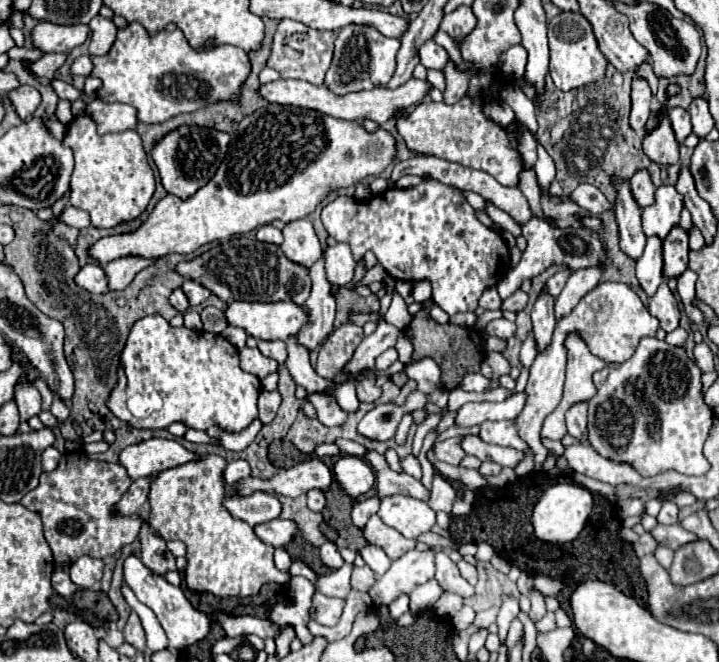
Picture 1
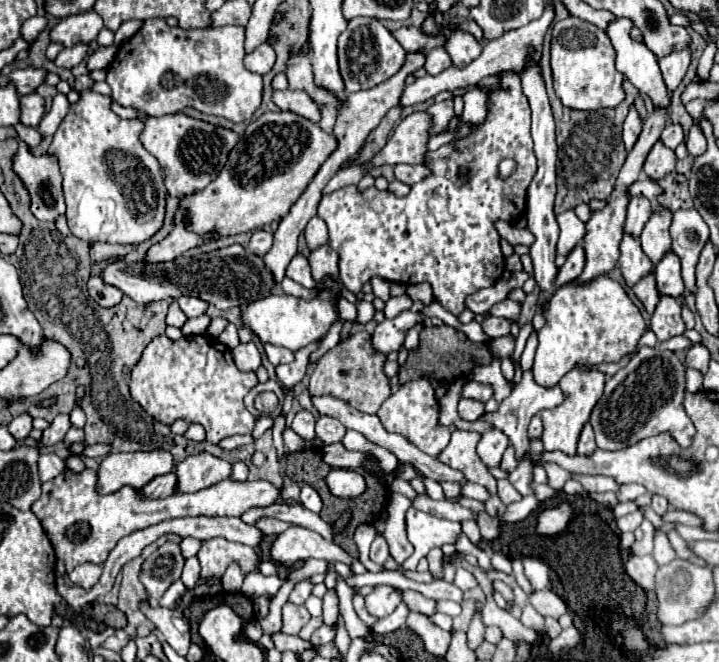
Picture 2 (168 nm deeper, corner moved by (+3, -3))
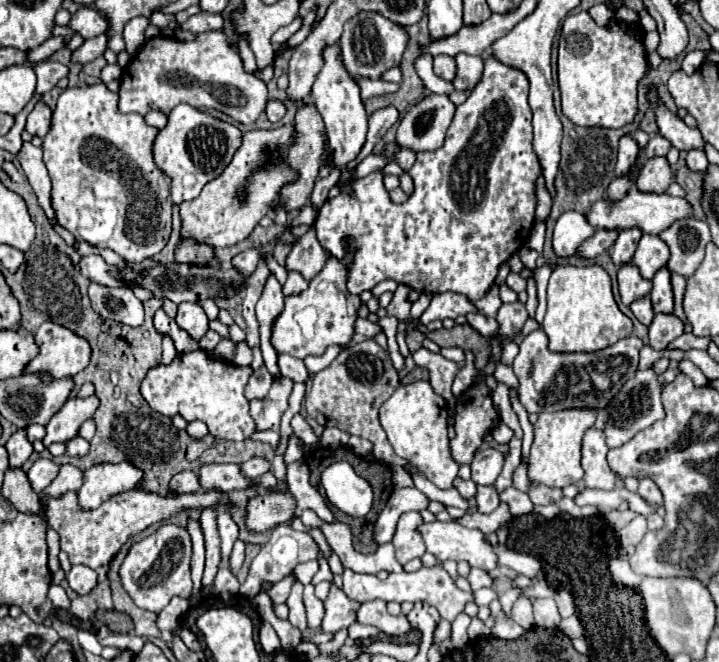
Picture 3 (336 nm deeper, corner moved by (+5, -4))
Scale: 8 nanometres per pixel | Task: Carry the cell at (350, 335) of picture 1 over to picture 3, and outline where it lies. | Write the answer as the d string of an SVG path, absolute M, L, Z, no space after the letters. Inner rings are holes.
M368 338L360 344L352 344L350 348L342 350L328 368L312 376L312 388L310 394L306 394L304 406L308 416L314 418L320 426L336 426L348 434L370 440L374 444L372 454L376 460L390 466L406 466L408 462L392 452L386 432L378 422L380 406L392 396L392 392L396 392L398 386L398 372L390 362L388 352L380 348L376 340Z

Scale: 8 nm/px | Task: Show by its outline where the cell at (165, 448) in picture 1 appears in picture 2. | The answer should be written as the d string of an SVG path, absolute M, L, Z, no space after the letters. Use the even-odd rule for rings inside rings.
M132 451L110 453L98 469L98 491L112 493L124 485L144 487L156 475L170 473L174 459L168 451Z

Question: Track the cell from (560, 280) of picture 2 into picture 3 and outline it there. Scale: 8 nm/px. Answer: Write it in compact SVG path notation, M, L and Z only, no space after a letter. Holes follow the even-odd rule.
M598 230L592 238L588 238L580 248L578 248L578 254L584 256L584 258L594 258L606 250L612 248L614 240L616 240L618 232L616 230Z

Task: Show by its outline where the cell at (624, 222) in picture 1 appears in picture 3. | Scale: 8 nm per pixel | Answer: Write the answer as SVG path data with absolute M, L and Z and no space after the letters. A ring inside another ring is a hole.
M624 264L618 270L618 290L620 290L620 298L626 306L630 306L634 300L648 296L650 288L652 288L652 282L644 280L634 264Z

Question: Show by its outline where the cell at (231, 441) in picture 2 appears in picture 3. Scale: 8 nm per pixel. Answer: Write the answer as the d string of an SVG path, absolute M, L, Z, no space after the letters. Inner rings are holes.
M266 430L266 431L254 431L250 436L252 440L260 440L265 443L272 444L273 447L276 447L279 441L280 435L278 432Z

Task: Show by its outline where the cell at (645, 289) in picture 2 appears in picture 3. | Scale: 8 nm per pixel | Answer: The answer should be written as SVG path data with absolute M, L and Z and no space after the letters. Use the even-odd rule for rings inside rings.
M642 298L642 300L636 300L630 304L630 310L632 314L644 324L644 326L650 326L652 318L654 318L654 312L652 312L652 304L650 304L650 298Z

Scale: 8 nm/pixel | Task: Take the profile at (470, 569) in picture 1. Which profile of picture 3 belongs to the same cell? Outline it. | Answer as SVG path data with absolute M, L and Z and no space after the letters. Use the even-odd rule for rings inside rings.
M472 568L470 570L470 576L468 576L468 582L470 582L472 590L480 590L484 586L492 586L494 584L494 576L490 576L486 570Z

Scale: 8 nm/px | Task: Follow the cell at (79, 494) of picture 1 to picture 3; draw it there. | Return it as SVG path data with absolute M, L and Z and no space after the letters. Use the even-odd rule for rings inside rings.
M128 490L122 494L112 496L106 500L100 508L96 510L80 510L76 492L66 492L62 498L48 500L48 522L50 528L54 528L60 534L60 544L62 552L68 554L70 564L84 564L88 568L100 568L108 566L114 554L120 550L120 546L132 536L142 532L146 526L174 516L180 508L206 508L212 504L220 504L222 492L210 490L210 492L194 492L194 494L180 494L180 496L170 496L162 498L158 494L142 492L142 490Z

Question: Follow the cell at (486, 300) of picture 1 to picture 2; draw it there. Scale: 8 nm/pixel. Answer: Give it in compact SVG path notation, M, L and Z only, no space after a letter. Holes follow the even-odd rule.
M506 299L506 301L502 301L502 303L496 303L496 305L490 309L490 315L514 319L514 337L518 335L518 327L516 327L518 313L520 313L520 303L516 303L516 301L512 301L512 299Z

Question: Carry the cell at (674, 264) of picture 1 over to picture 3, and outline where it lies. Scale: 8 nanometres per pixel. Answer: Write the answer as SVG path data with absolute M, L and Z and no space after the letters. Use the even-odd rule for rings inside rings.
M662 268L660 272L656 272L656 276L652 278L652 292L650 292L650 300L652 300L652 308L656 314L672 314L674 308L674 298L672 298L672 284L670 284L670 270Z

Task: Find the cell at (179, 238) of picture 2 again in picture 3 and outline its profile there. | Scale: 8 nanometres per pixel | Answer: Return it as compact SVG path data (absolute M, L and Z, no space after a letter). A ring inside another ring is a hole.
M294 126L246 132L242 146L228 168L216 180L208 182L196 200L180 204L182 236L192 236L200 242L212 244L214 248L234 246L248 238L260 218L270 212L272 202L280 198L282 188L298 180L298 172L290 168L286 160L286 150L294 136Z

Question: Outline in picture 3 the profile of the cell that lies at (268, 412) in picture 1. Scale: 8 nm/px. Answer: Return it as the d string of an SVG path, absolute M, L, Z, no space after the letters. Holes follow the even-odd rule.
M263 365L256 372L252 372L248 386L245 388L245 396L251 401L253 399L260 399L266 397L272 386L272 376Z

